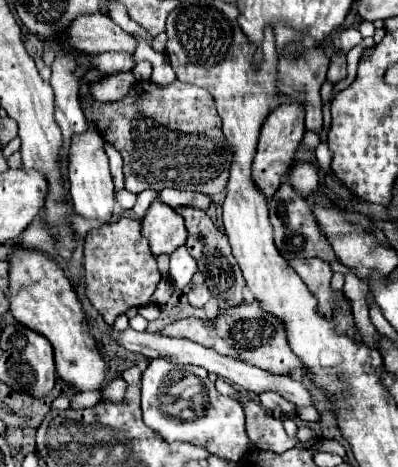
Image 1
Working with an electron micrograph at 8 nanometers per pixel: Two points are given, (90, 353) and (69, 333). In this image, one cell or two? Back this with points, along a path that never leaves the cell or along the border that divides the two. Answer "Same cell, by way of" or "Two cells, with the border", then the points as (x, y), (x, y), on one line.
Same cell, by way of (71, 353)

